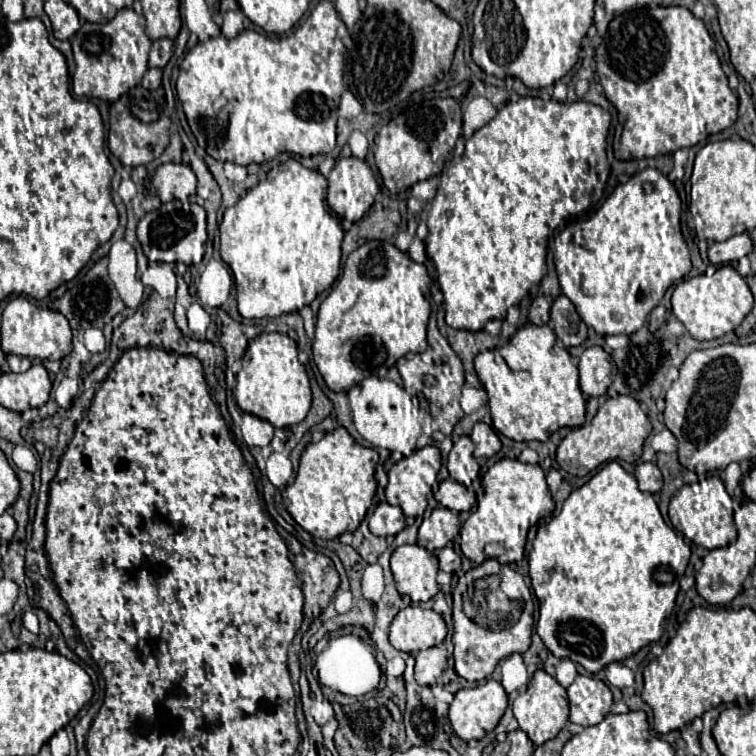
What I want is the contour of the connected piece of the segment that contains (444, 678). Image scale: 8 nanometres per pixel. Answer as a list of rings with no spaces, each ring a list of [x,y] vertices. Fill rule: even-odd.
[[[437,645],[415,655],[415,681],[419,685],[447,685],[458,678],[453,656],[445,645]]]

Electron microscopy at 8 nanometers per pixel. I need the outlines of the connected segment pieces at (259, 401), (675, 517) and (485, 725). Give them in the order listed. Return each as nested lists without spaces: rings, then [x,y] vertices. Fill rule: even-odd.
[[[261,333],[243,355],[243,367],[237,373],[235,401],[243,413],[269,421],[277,429],[303,421],[311,405],[311,385],[305,367],[297,359],[297,343],[287,335]]]
[[[710,476],[697,483],[685,485],[677,491],[669,505],[671,525],[695,545],[705,549],[717,549],[733,543],[737,539],[737,530],[733,519],[733,499],[724,483],[717,476]]]
[[[487,679],[485,685],[459,689],[449,705],[449,721],[453,731],[469,741],[481,739],[493,731],[507,709],[507,693],[495,679]]]

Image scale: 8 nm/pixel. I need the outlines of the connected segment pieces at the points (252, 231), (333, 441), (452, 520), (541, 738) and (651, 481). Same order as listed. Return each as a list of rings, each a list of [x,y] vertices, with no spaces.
[[[289,159],[279,167],[271,169],[267,177],[247,191],[247,195],[229,207],[219,225],[221,231],[221,259],[231,267],[237,309],[245,319],[279,317],[291,311],[299,311],[309,305],[319,293],[329,289],[339,275],[341,267],[341,221],[333,215],[327,205],[327,179],[313,169],[303,167],[299,161]]]
[[[343,427],[335,429],[303,451],[295,481],[283,491],[283,503],[291,517],[313,537],[335,539],[345,531],[353,533],[371,507],[377,489],[377,461],[375,449],[355,443]]]
[[[436,507],[430,517],[424,518],[418,530],[418,544],[431,552],[452,542],[459,534],[461,522],[458,513],[445,507]]]
[[[537,669],[527,691],[513,701],[513,715],[519,721],[519,729],[527,733],[527,737],[535,745],[543,745],[545,741],[553,739],[569,721],[569,705],[565,689],[555,681],[555,677],[547,675],[543,669]]]
[[[639,463],[635,467],[635,479],[639,483],[639,489],[647,493],[659,493],[663,487],[663,477],[655,463]]]

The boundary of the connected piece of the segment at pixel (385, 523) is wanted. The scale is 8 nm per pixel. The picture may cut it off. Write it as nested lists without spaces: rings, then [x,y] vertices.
[[[381,503],[369,517],[369,529],[377,537],[397,535],[405,527],[405,515],[397,505]]]

